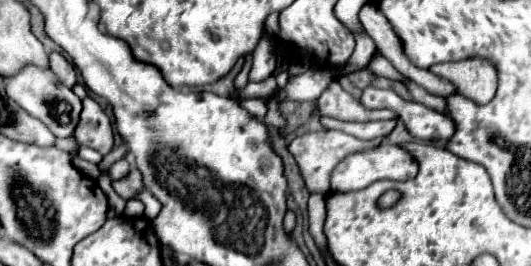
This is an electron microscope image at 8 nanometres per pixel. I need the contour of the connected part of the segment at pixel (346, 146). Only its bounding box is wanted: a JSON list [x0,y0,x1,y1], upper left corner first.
[290,130,384,193]

